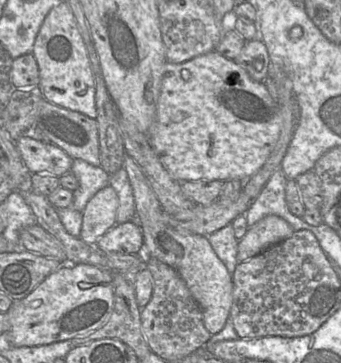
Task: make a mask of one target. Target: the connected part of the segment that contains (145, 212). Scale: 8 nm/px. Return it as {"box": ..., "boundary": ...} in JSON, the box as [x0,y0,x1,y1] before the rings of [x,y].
{"box":[123,153,232,335],"boundary":[[[126,153],[123,167],[127,171],[133,191],[136,221],[142,231],[147,257],[156,258],[177,271],[200,306],[206,329],[212,335],[220,332],[226,324],[232,306],[232,275],[214,252],[208,237],[182,233],[163,221],[163,209],[146,176],[135,160]]]}

